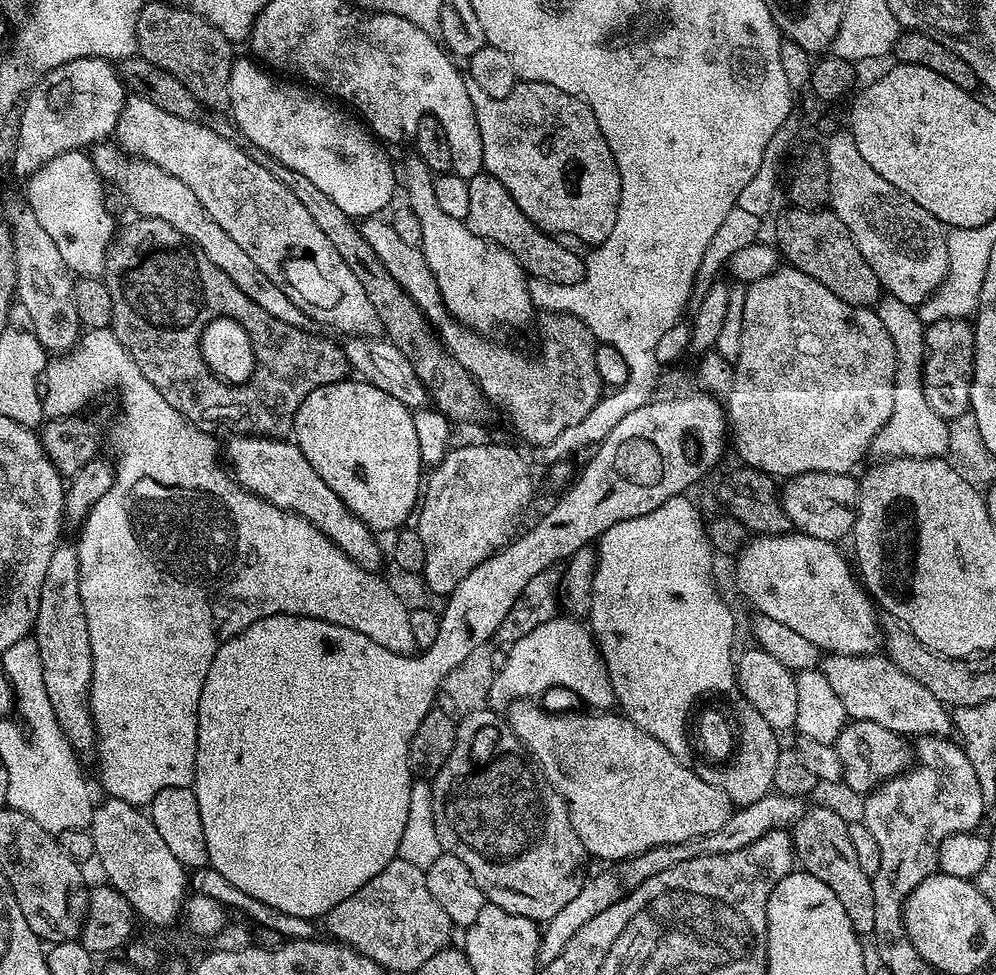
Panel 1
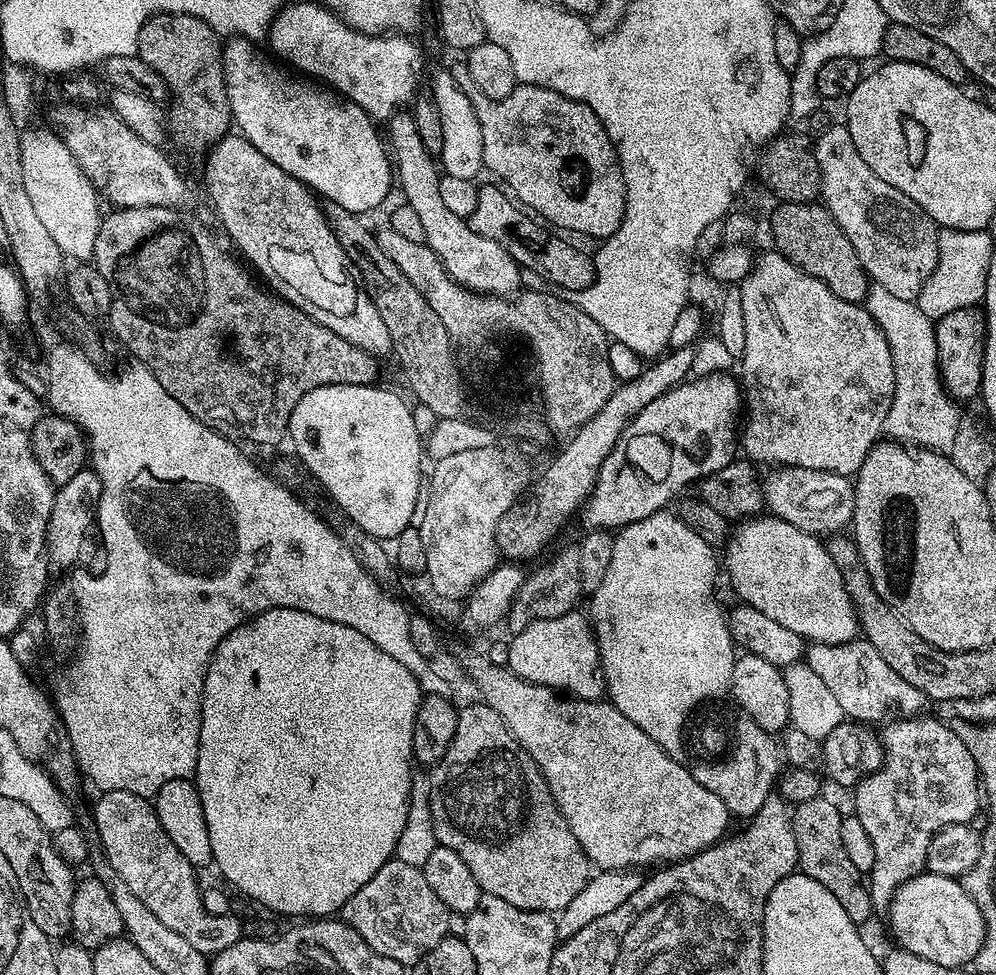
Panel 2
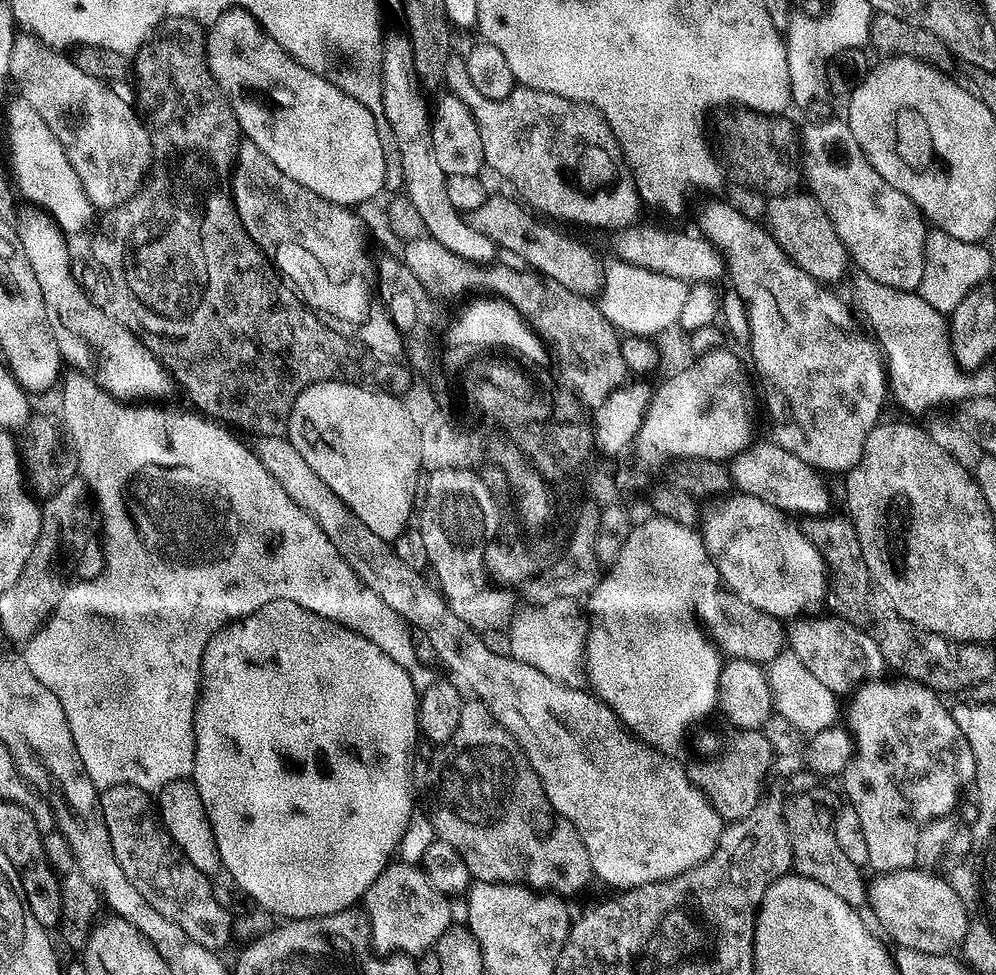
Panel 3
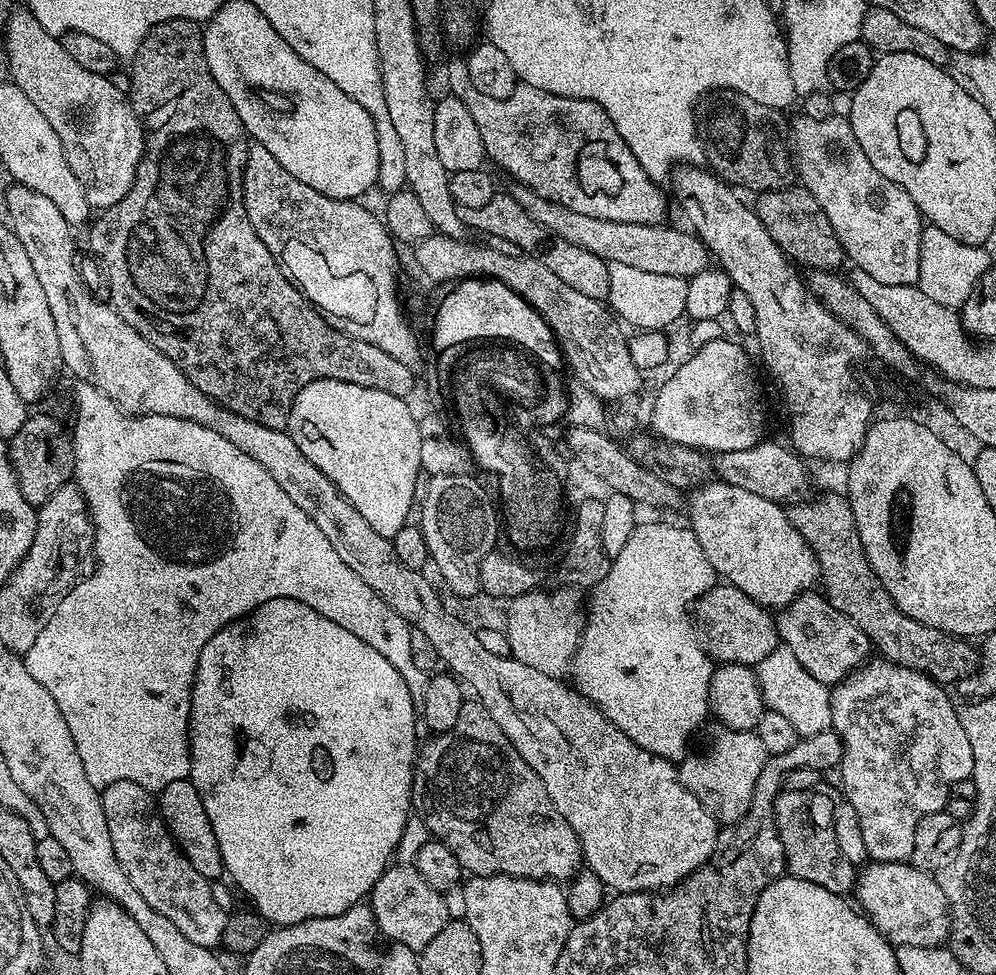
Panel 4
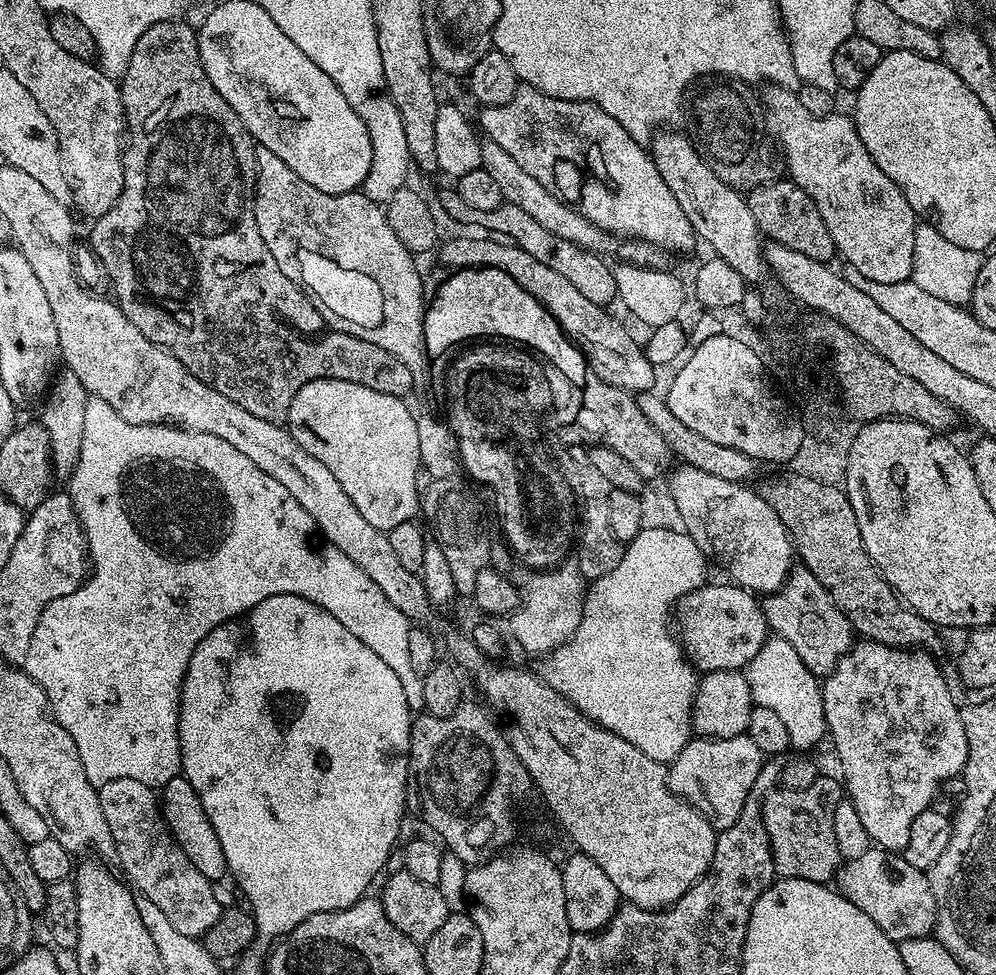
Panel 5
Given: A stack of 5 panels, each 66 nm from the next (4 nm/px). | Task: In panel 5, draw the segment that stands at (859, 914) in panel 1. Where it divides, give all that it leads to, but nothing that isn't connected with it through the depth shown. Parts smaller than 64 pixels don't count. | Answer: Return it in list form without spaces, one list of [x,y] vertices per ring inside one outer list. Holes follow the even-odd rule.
[[[824,778],[816,779],[814,786],[806,790],[790,790],[780,786],[765,796],[762,804],[762,822],[766,826],[777,877],[786,880],[802,878],[806,882],[826,885],[831,885],[835,881],[836,874],[840,871],[842,857],[838,850],[838,842],[834,839],[834,810],[841,799],[841,781],[824,780]]]

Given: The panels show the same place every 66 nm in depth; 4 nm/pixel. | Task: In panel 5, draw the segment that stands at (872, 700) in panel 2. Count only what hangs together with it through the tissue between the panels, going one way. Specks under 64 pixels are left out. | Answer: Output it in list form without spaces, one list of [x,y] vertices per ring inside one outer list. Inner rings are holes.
[[[793,567],[779,591],[763,597],[762,607],[769,629],[794,646],[798,658],[806,662],[817,678],[829,676],[837,662],[852,649],[854,633],[851,622],[842,610],[838,610],[838,606],[834,606],[822,582],[818,582],[808,568]]]

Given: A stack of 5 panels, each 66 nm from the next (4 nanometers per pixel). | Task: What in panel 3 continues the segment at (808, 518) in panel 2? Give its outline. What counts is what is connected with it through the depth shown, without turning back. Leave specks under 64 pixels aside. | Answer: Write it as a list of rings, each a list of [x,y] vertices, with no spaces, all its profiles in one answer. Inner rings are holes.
[[[753,443],[732,457],[728,469],[729,479],[739,493],[752,495],[787,514],[820,516],[827,515],[831,509],[828,508],[832,504],[832,496],[828,493],[827,479],[817,469],[802,462],[802,458],[790,454],[790,450],[782,450],[782,446],[777,444]]]

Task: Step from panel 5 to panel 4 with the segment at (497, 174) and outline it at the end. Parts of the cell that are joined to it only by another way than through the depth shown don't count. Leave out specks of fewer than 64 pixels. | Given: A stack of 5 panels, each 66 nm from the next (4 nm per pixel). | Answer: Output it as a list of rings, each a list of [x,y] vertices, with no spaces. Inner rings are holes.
[[[513,183],[510,194],[553,236],[566,238],[573,246],[582,246],[582,250],[590,250],[590,254],[598,254],[609,266],[631,268],[634,272],[646,274],[666,274],[667,276],[683,276],[691,278],[699,274],[703,268],[709,267],[710,253],[700,241],[699,236],[691,231],[683,232],[680,228],[668,228],[663,224],[635,224],[634,222],[610,222],[606,218],[590,218],[590,214],[578,214],[558,202],[539,196],[532,188]]]

